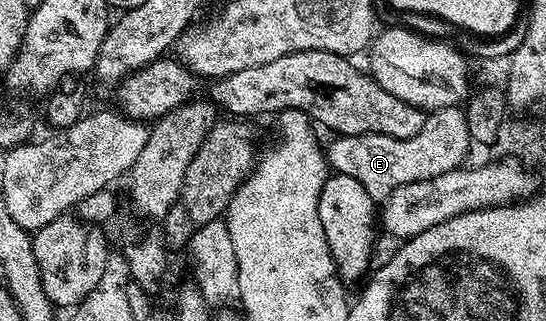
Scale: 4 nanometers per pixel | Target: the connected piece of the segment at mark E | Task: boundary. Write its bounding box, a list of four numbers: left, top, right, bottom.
[324,105,472,203]

